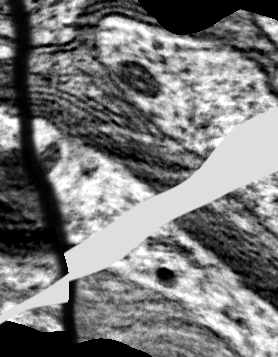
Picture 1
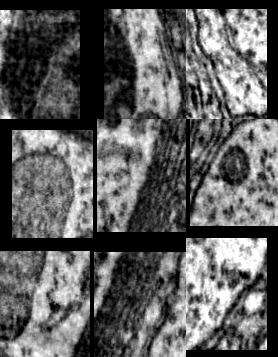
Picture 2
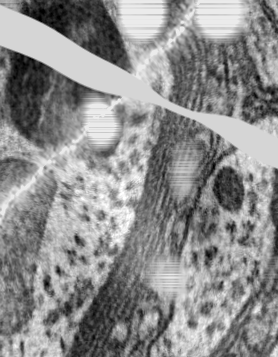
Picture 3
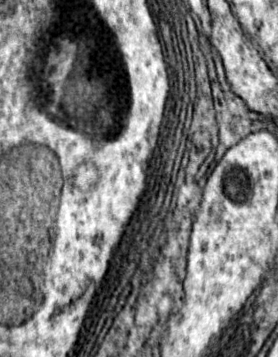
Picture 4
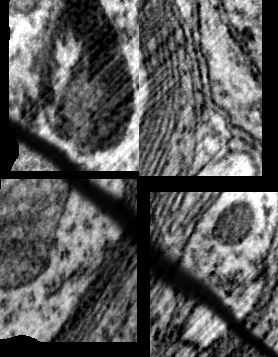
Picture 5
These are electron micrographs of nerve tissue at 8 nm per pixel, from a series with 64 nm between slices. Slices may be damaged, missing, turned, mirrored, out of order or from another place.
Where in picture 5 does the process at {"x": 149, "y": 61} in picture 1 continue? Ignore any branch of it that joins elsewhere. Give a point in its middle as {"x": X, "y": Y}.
{"x": 219, "y": 282}

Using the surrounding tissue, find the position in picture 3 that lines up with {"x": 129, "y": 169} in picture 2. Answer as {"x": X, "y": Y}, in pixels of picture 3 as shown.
{"x": 126, "y": 186}

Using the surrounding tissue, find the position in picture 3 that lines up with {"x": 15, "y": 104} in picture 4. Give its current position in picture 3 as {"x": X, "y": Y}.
{"x": 3, "y": 127}

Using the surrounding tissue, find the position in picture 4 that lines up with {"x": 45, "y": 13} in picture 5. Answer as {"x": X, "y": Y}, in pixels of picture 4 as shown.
{"x": 37, "y": 26}

